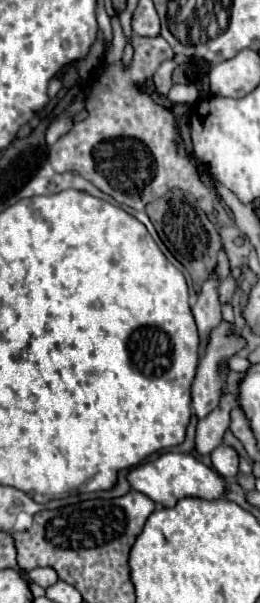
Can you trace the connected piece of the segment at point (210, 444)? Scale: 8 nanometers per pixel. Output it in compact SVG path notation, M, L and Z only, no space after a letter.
M225 393L223 401L217 405L217 409L213 409L203 421L197 423L195 451L199 451L199 455L211 453L215 447L219 447L223 443L223 433L229 427L229 411L235 405L237 405L235 395Z

